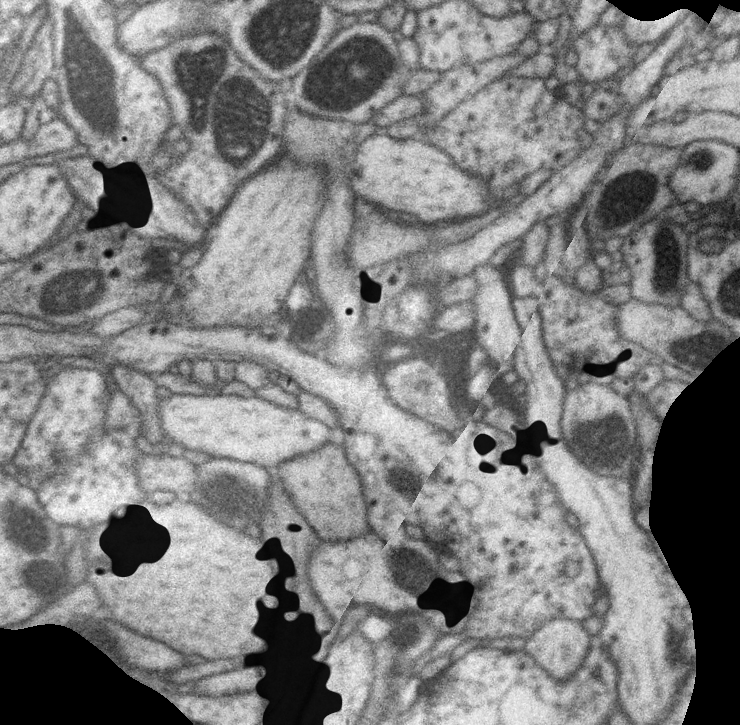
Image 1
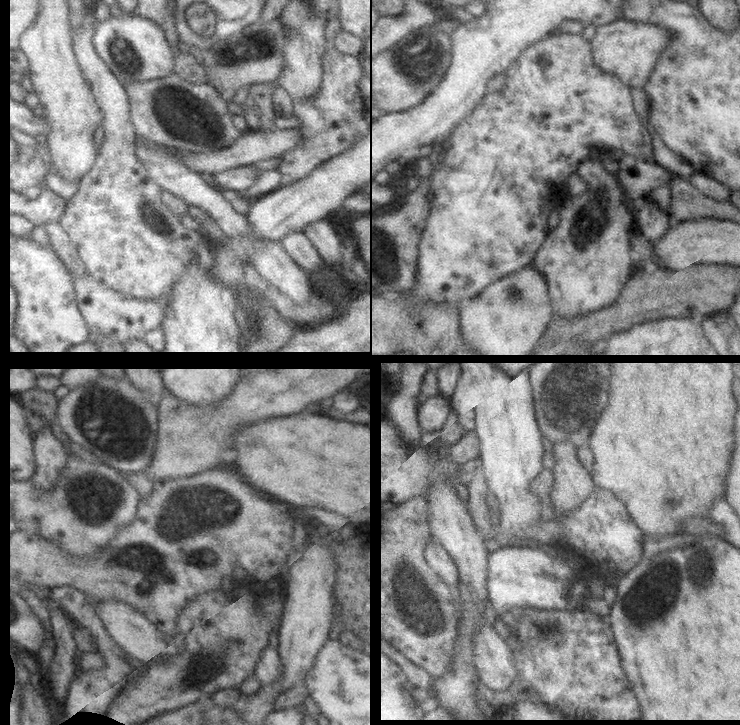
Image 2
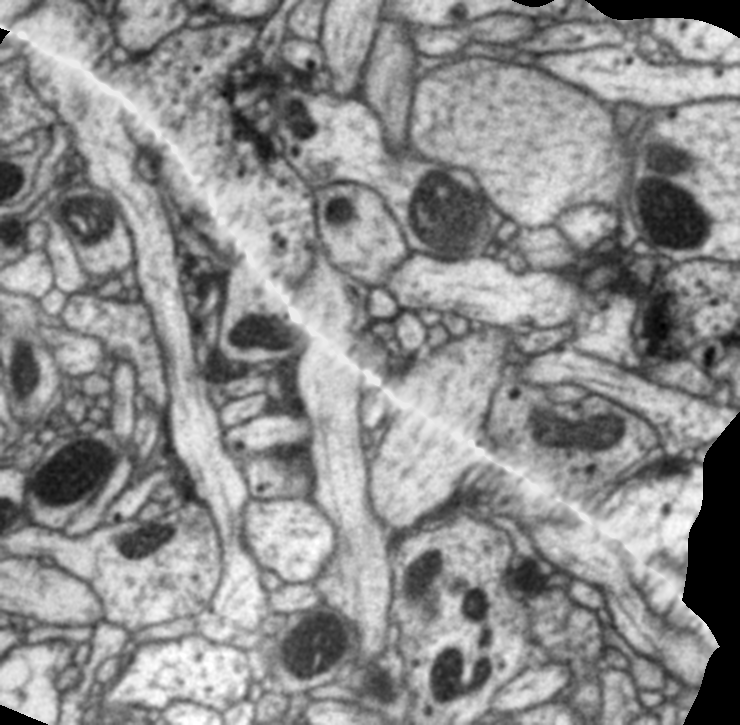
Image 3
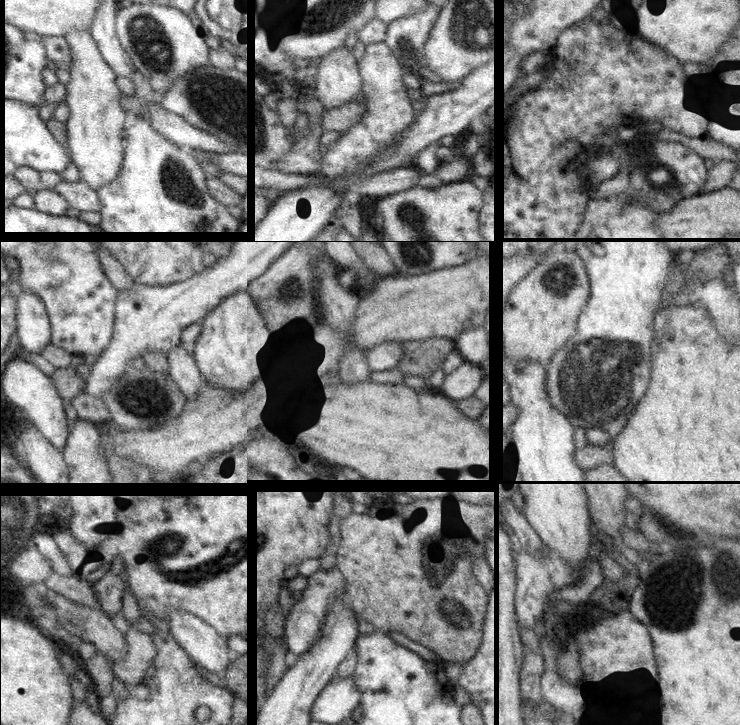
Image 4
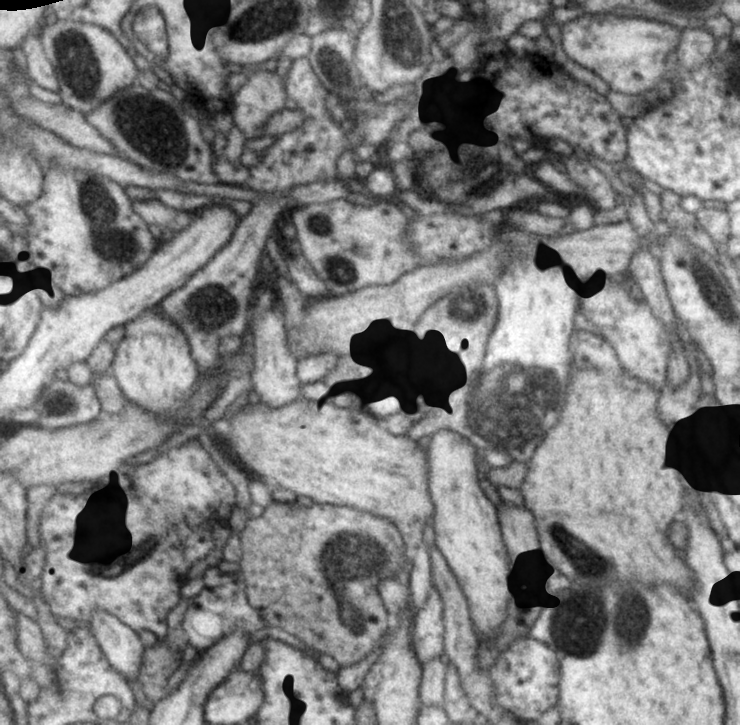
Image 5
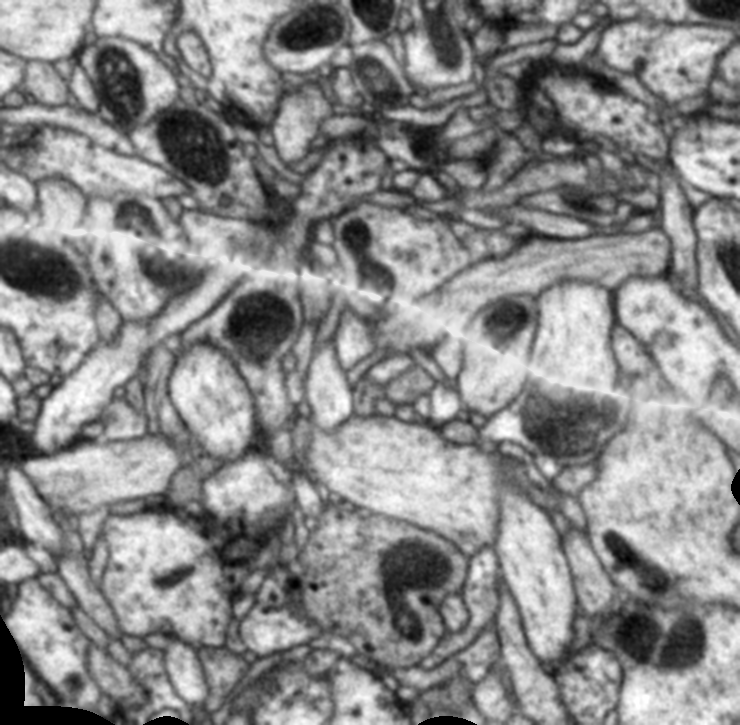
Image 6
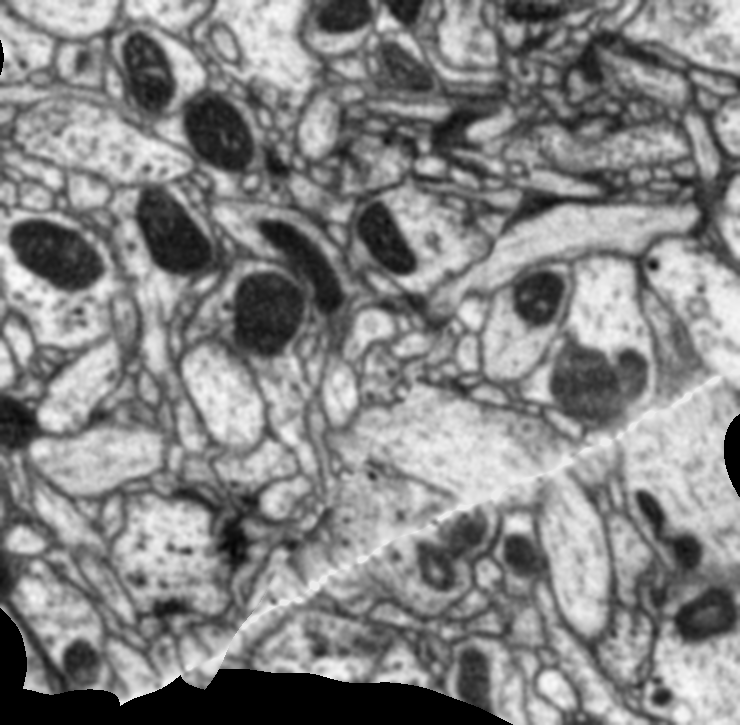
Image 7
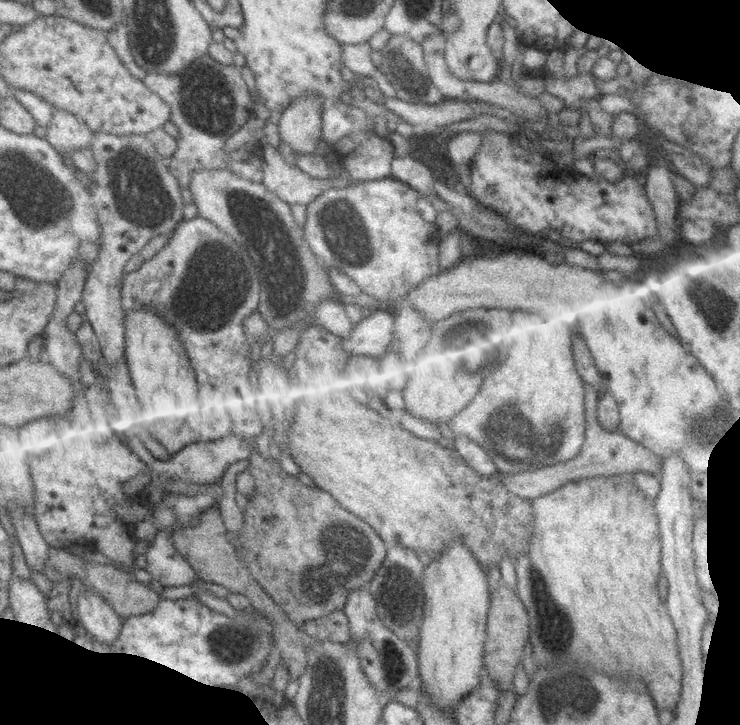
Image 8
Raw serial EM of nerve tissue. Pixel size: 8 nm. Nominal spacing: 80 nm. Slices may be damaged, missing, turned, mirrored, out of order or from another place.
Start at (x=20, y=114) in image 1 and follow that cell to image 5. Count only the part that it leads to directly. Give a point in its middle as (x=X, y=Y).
(x=238, y=697)

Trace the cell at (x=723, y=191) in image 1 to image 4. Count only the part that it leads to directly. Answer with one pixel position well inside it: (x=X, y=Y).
(x=162, y=43)

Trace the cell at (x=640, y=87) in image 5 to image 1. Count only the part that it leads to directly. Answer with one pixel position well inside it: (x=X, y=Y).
(x=559, y=647)

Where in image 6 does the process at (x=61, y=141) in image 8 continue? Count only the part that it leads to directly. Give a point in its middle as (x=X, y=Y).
(x=62, y=206)

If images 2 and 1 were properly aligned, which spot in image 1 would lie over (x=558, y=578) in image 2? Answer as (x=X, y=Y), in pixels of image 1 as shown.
(x=58, y=432)

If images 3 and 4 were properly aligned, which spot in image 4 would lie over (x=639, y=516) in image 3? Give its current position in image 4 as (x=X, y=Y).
(x=389, y=677)

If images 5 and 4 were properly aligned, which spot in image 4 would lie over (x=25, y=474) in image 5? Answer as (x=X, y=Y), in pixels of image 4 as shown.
(x=111, y=471)

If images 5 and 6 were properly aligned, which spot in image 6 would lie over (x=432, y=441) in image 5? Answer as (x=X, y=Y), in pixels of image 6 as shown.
(x=487, y=450)

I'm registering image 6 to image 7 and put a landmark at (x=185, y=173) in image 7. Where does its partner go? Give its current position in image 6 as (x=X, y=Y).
(x=161, y=192)

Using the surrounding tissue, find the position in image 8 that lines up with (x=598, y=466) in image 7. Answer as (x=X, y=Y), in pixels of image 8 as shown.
(x=493, y=520)

